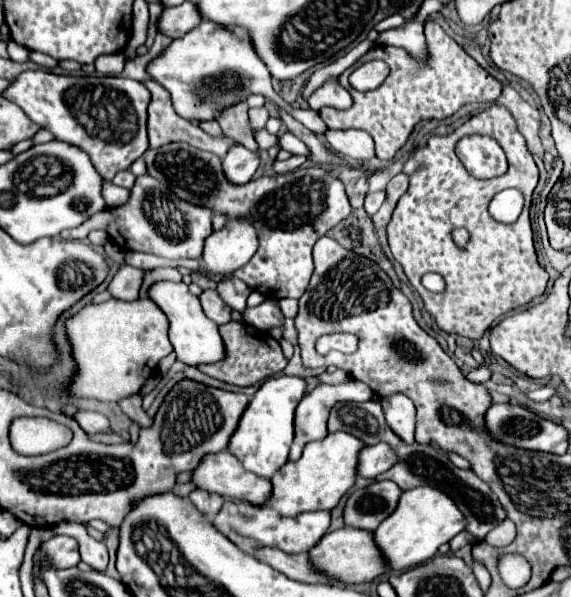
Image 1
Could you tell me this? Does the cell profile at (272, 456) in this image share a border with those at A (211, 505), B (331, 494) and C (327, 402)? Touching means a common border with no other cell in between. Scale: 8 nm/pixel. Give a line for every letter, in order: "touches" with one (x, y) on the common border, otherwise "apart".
A: apart
B: touches (278, 469)
C: touches (293, 426)

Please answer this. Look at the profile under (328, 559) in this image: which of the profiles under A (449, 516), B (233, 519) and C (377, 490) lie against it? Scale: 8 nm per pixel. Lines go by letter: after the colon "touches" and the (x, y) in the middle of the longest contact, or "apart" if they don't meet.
A: touches (379, 551)
B: touches (318, 541)
C: touches (358, 528)

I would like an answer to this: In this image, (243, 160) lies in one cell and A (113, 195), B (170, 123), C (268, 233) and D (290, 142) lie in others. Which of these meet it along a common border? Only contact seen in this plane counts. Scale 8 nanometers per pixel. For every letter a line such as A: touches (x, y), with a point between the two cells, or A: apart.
A: apart
B: touches (227, 150)
C: touches (228, 178)
D: apart

